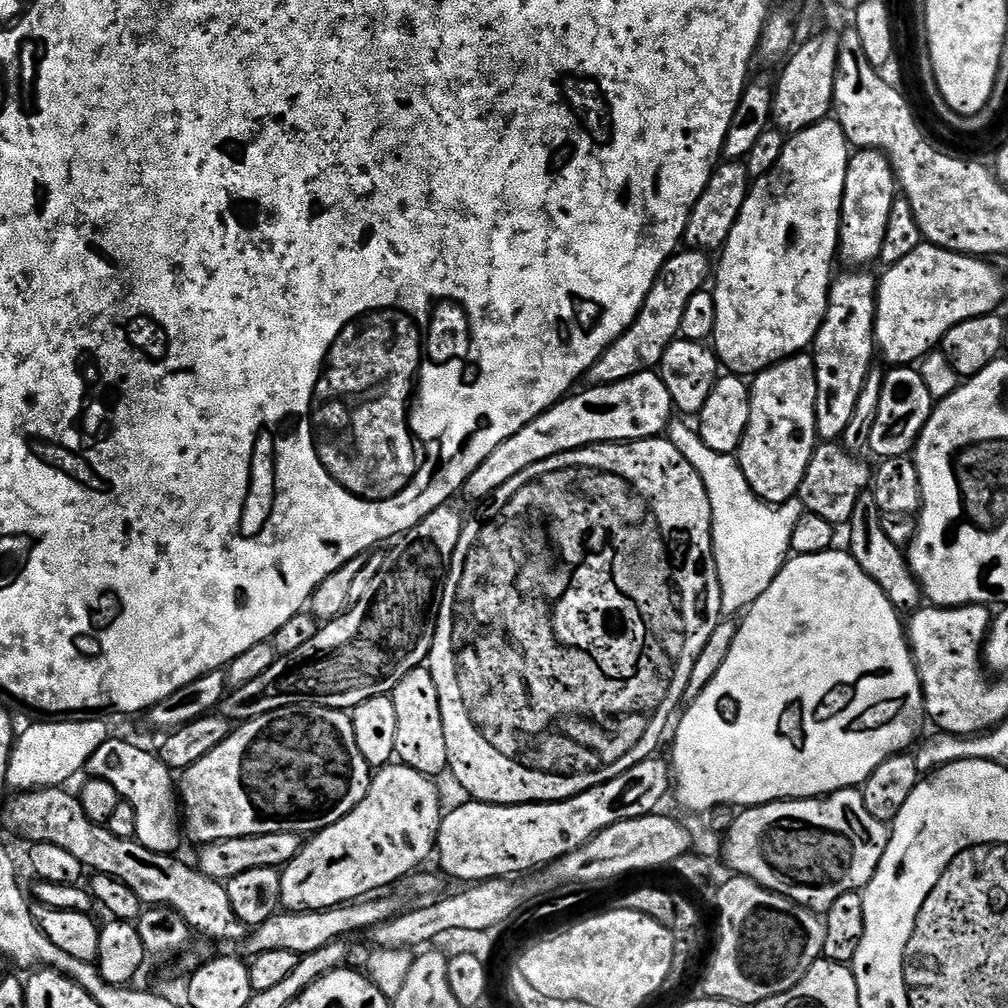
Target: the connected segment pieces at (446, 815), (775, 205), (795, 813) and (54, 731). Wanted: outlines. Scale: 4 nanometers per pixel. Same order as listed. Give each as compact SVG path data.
M653 754L648 759L638 762L638 766L630 766L626 774L618 774L618 778L610 778L605 784L595 784L582 794L571 796L558 802L545 804L483 804L481 800L469 799L468 804L460 804L443 813L440 829L436 835L434 849L435 859L440 859L439 871L445 877L453 876L456 880L464 880L465 885L479 884L485 880L503 880L516 878L519 872L532 872L543 869L561 860L566 854L586 846L602 830L614 826L618 822L626 822L630 818L642 818L653 815L674 788L674 777L667 759L659 760Z
M829 118L810 126L806 130L795 133L785 143L782 150L782 158L770 171L759 177L749 187L748 197L742 206L742 214L738 214L738 222L734 222L734 230L730 230L730 238L722 251L719 253L720 264L714 268L714 295L716 298L716 329L712 335L714 341L714 351L716 359L731 375L743 378L757 376L759 372L765 372L772 364L777 364L780 360L785 360L791 356L799 356L807 353L816 343L816 335L824 321L824 315L828 309L828 289L832 287L834 271L832 263L837 263L838 249L840 247L840 211L842 210L842 198L844 197L844 187L846 186L846 170L850 159L850 145L842 126L835 118Z
M854 788L810 800L776 800L773 804L757 804L755 808L743 809L739 815L729 826L728 837L725 835L722 840L722 859L732 867L731 871L817 914L828 912L842 894L863 890L870 878L874 878L874 870L878 870L878 862L882 862L882 854L888 845L889 825L866 810L863 791Z
M103 719L91 720L53 720L51 722L32 722L24 733L15 737L12 757L8 763L8 788L16 792L33 792L36 788L59 788L67 785L76 775L83 773L89 758L110 737L110 731Z

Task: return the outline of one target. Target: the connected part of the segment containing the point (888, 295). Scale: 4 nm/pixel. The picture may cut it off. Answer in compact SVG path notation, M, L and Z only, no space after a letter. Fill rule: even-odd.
M921 242L906 254L906 258L887 265L876 290L876 346L879 355L884 355L892 366L915 365L933 351L954 326L970 318L993 315L1004 300L1004 280L988 264L991 263L987 259L978 256L964 256L961 252L939 248L937 244Z

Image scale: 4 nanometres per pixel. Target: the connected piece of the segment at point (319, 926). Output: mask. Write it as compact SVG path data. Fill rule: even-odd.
M388 894L379 898L361 898L351 904L342 904L338 908L327 908L317 912L289 912L281 910L275 912L266 922L251 929L247 940L243 941L243 955L251 958L258 954L266 954L266 950L290 950L290 954L303 957L330 946L336 941L343 941L351 932L367 933L374 926L378 926L398 915L402 906L396 900L391 900Z

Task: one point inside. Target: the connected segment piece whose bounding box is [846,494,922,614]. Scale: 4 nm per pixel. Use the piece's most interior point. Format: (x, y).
(869, 544)

